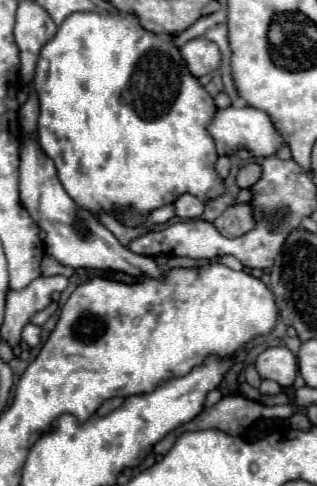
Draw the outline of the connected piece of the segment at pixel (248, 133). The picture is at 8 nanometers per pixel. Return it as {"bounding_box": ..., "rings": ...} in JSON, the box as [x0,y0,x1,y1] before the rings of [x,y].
{"bounding_box":[207,107,283,157],"rings":[[[253,107],[219,109],[213,115],[213,119],[209,121],[207,133],[215,141],[217,155],[227,155],[227,157],[235,155],[241,149],[247,149],[253,157],[265,157],[265,155],[273,155],[279,149],[279,145],[283,143],[283,137],[273,129],[273,123],[271,123],[269,115],[259,111],[259,109],[253,109]]]}

